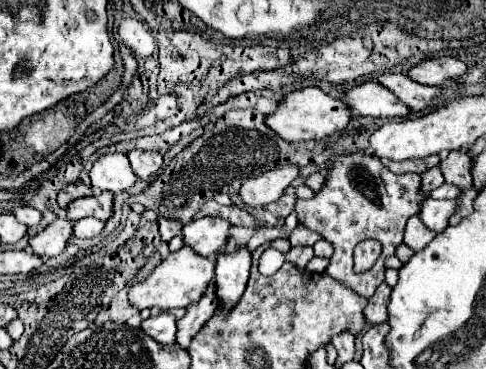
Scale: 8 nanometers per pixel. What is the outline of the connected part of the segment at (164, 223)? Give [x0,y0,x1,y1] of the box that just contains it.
[159,218,181,244]

